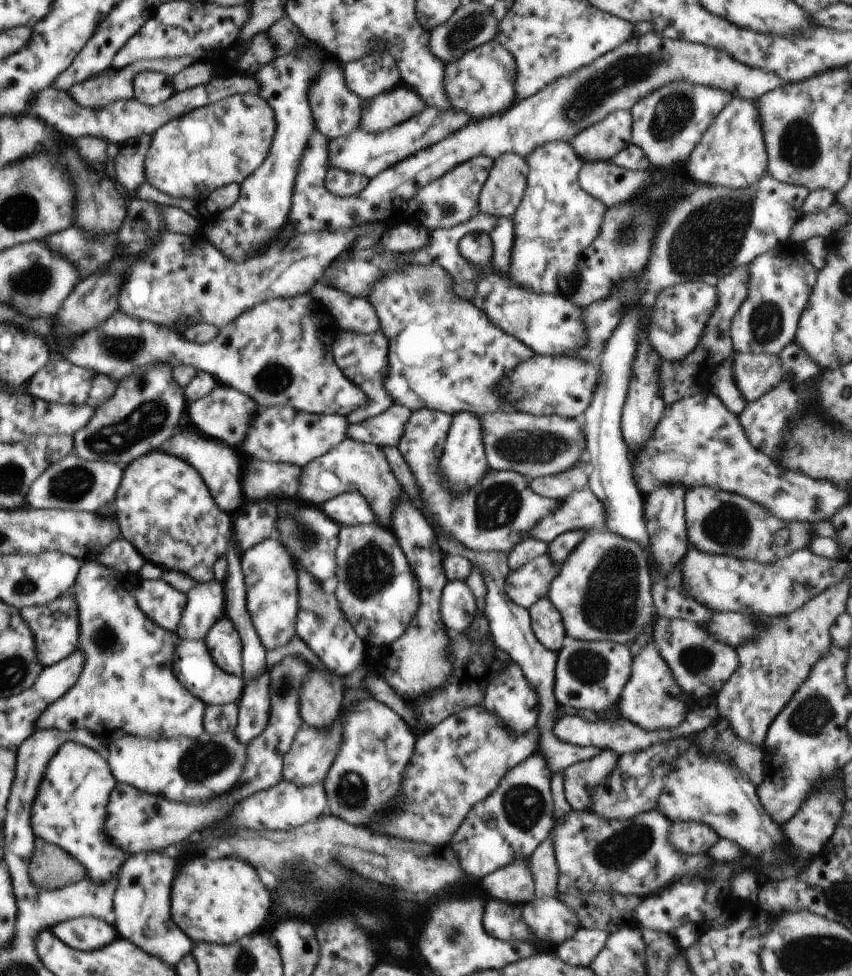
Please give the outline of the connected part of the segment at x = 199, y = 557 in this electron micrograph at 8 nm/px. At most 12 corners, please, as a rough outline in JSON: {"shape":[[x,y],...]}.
{"shape":[[161,448],[123,469],[112,507],[146,561],[215,578],[231,543],[191,464]]}

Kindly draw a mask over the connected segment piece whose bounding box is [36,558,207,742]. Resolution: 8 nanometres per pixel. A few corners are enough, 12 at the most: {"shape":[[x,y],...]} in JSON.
{"shape":[[93,558],[73,590],[85,667],[38,730],[196,738],[180,637]]}

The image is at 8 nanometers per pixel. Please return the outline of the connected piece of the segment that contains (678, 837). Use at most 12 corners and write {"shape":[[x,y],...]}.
{"shape":[[674,821],[670,844],[706,855],[720,837],[707,825]]}

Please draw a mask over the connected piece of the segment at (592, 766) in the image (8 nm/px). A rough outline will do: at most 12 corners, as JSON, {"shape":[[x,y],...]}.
{"shape":[[619,753],[598,756],[564,770],[571,808],[588,811],[593,790],[616,768]]}

